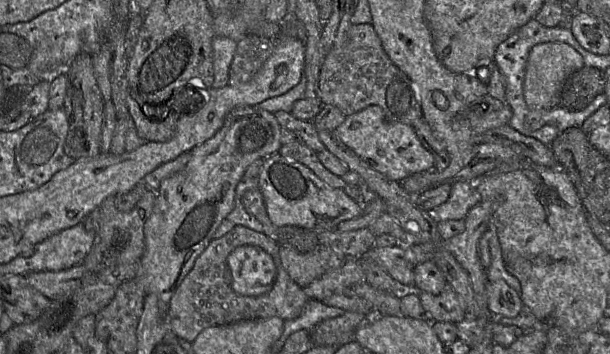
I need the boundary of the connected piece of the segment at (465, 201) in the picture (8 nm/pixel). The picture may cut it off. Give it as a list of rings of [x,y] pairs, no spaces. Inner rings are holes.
[[[454,181],[449,198],[428,212],[431,212],[436,222],[462,220],[471,208],[482,201],[482,196],[474,186],[474,181]]]

